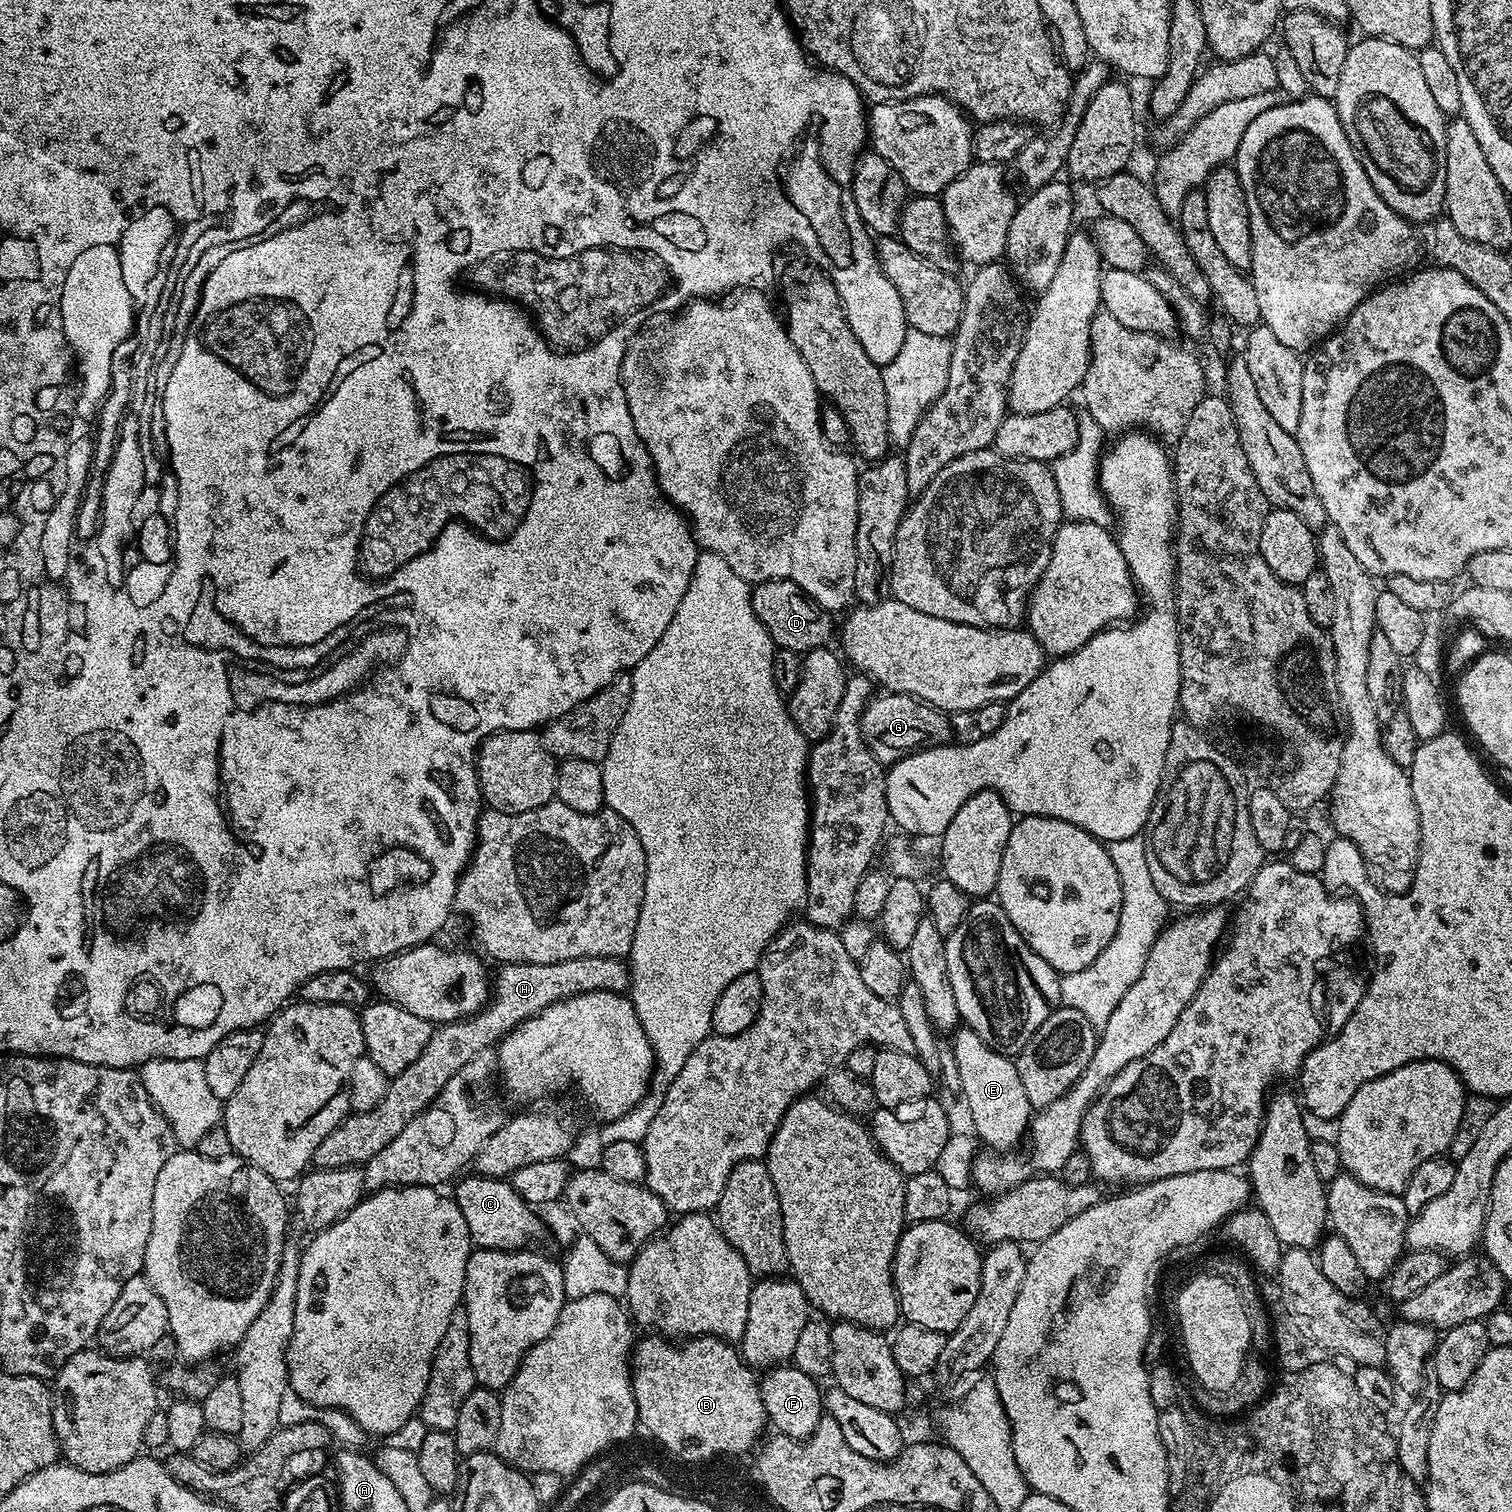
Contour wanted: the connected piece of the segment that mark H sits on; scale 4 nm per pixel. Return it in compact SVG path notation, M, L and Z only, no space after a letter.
M614 956L578 958L570 962L554 962L553 964L506 964L499 971L500 977L497 980L495 977L490 988L490 999L482 1011L477 1012L474 1016L466 1017L465 1020L455 1020L453 1024L439 1025L433 1031L430 1042L426 1042L426 1050L422 1050L418 1062L406 1066L406 1070L402 1070L402 1074L389 1079L386 1098L382 1098L382 1102L378 1102L378 1106L374 1106L374 1110L352 1112L345 1116L344 1121L337 1128L330 1130L330 1134L326 1134L326 1138L322 1138L322 1142L318 1142L318 1150L314 1150L312 1155L312 1168L363 1166L367 1160L374 1158L374 1154L379 1154L384 1147L390 1146L390 1142L394 1142L394 1138L398 1138L398 1134L402 1134L402 1130L406 1130L406 1122L410 1122L415 1116L432 1107L434 1098L438 1098L442 1086L446 1086L446 1082L450 1082L450 1078L454 1078L454 1074L458 1074L458 1070L462 1070L462 1066L466 1066L466 1062L470 1062L470 1058L499 1045L513 1028L516 1028L522 1021L529 1020L531 1016L536 1016L546 1006L559 1000L568 1000L571 996L577 996L583 992L624 994L630 988L629 965L623 959Z

